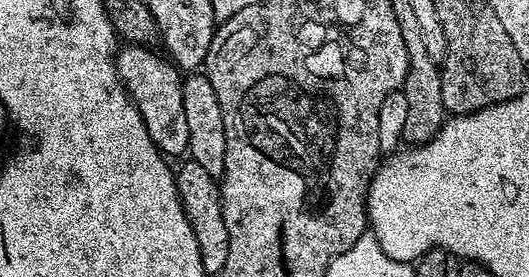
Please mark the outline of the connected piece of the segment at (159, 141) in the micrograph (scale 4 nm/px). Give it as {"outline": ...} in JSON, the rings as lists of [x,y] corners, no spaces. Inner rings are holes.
{"outline":[[[125,45],[114,59],[116,71],[133,106],[138,108],[146,124],[146,132],[150,132],[150,140],[157,150],[165,156],[183,155],[188,148],[190,127],[186,124],[186,111],[182,105],[182,74],[163,53],[155,54],[154,51],[147,46]]]}

